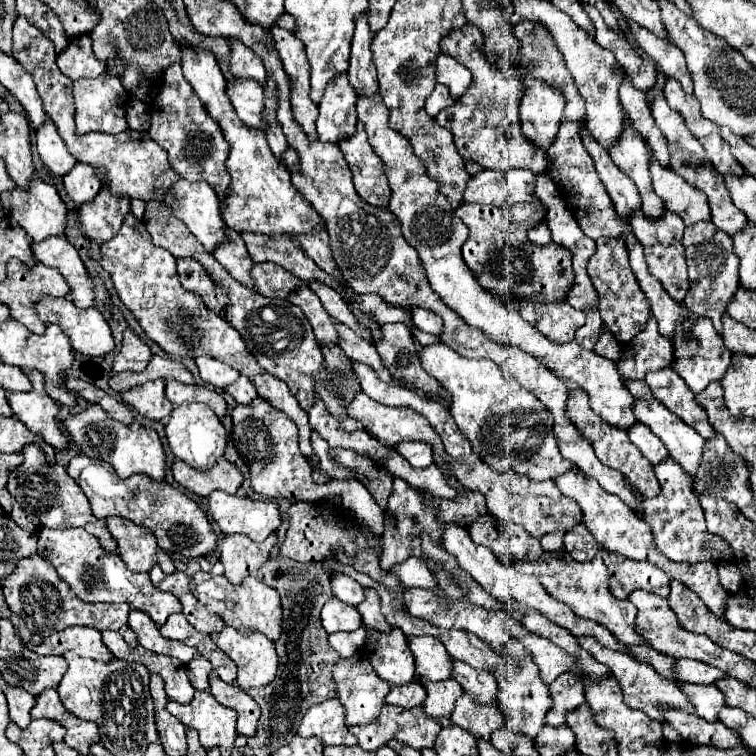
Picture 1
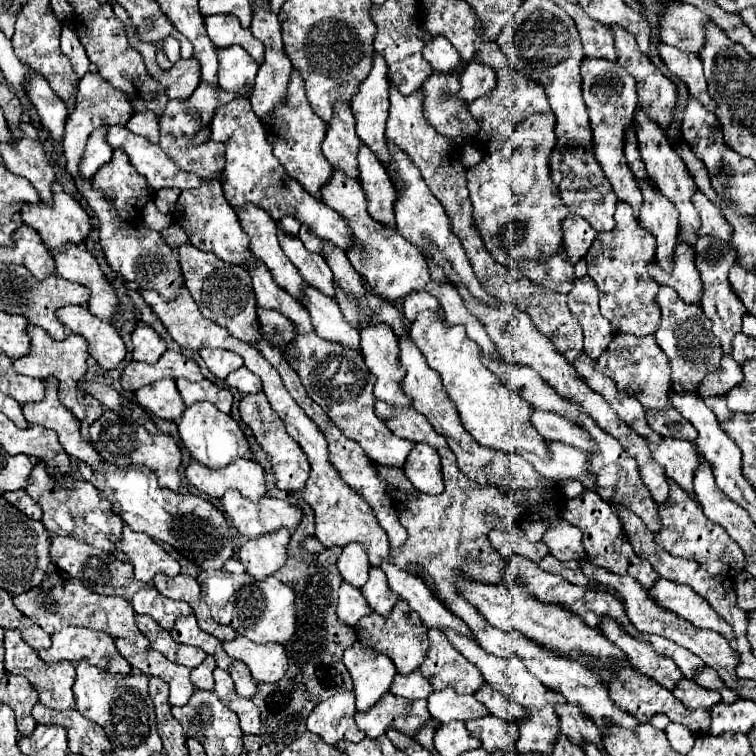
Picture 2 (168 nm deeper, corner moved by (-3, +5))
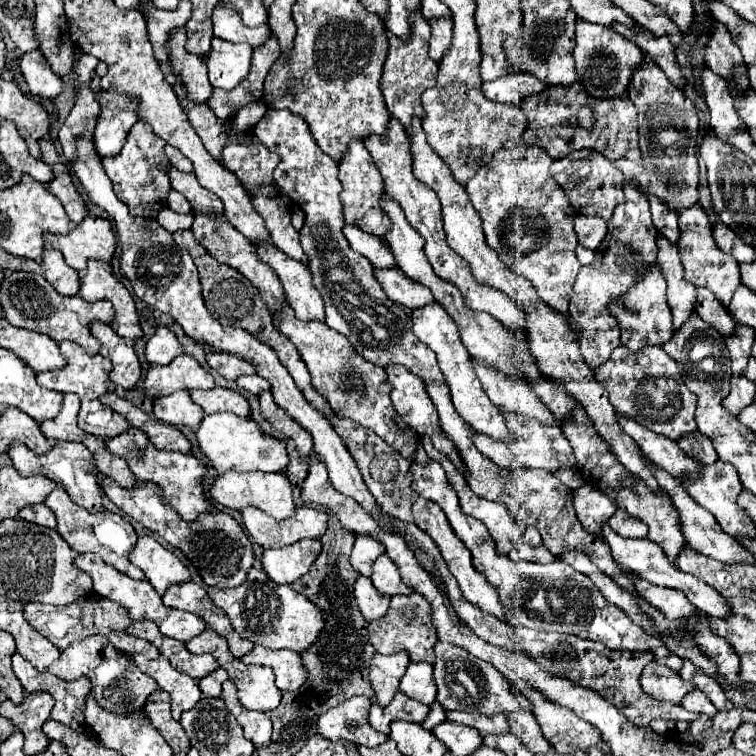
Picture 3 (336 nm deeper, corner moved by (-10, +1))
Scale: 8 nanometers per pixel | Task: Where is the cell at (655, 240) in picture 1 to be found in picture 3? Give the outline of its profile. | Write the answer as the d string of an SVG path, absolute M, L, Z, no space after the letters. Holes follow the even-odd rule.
M701 287L701 289L697 289L697 299L699 299L699 305L697 305L699 317L709 327L713 327L721 337L725 337L725 339L731 337L735 333L735 321L731 319L727 309L715 299L715 295L711 295L711 291Z

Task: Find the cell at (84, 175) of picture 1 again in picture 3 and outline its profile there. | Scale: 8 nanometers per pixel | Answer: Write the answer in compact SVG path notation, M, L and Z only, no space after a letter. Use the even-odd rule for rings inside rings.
M101 91L97 95L101 105L101 117L95 127L95 149L101 157L115 155L121 151L129 129L139 121L137 107L139 99L127 95L115 95Z

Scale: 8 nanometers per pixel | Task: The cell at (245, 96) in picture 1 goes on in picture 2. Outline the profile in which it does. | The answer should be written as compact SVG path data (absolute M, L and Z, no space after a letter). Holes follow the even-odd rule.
M228 47L218 49L218 61L218 85L228 93L250 99L258 71L258 65L252 63L252 57L246 55L242 47Z

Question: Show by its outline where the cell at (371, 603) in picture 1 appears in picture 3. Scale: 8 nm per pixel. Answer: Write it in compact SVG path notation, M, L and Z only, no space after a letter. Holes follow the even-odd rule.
M387 553L379 555L379 559L373 563L373 575L371 575L373 585L377 587L379 593L383 595L399 595L399 593L411 593L411 587L407 587L401 581L397 565L389 559Z

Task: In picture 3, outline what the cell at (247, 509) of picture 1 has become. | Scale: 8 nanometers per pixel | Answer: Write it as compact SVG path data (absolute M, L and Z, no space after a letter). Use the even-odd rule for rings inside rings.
M245 507L241 511L243 523L253 537L265 549L281 549L293 545L305 537L319 539L327 531L329 515L311 507L299 507L291 519L277 521L255 507Z

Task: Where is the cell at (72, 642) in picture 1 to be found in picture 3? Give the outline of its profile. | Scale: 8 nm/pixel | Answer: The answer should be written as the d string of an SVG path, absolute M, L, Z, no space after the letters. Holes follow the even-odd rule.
M103 635L83 639L83 643L71 643L71 647L67 647L67 651L61 653L59 661L55 661L49 667L49 673L63 681L87 677L93 685L93 695L99 701L99 705L111 711L113 715L131 715L135 711L141 711L145 707L147 697L159 689L151 677L137 669L129 655L123 655L119 649L111 647L111 643L103 639Z

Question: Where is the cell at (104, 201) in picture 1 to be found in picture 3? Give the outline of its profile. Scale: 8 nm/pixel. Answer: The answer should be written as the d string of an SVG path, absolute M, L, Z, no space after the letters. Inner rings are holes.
M139 119L131 127L131 131L127 135L127 141L125 141L123 149L119 151L119 155L103 157L103 169L113 183L113 191L129 207L131 215L157 217L161 205L167 203L167 195L171 191L167 169L171 167L171 163L165 157L163 147L165 147L163 139L155 137L149 123Z

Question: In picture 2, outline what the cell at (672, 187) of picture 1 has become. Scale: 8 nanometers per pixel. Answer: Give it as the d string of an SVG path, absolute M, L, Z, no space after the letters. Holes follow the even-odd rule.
M702 191L694 193L692 203L700 211L700 219L702 219L702 225L698 227L696 233L698 235L712 235L712 237L728 243L732 237L732 227L724 219L724 215L720 215L720 211L716 211L714 203Z

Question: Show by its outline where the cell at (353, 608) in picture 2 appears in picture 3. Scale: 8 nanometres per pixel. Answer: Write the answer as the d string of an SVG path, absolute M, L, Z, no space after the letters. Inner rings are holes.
M359 575L355 581L355 599L357 599L359 609L367 621L375 621L387 613L389 595L381 595L373 587L373 581L365 575Z

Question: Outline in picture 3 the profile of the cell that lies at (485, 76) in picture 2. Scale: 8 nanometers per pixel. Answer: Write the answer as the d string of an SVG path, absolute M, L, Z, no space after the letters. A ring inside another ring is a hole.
M513 73L491 83L483 83L483 93L487 99L497 103L515 103L519 105L525 97L545 91L549 85L535 79L531 73Z

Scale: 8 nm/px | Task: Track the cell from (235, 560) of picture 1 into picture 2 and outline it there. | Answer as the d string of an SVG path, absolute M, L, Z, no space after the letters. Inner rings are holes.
M280 529L256 539L248 539L238 549L238 561L246 567L246 573L254 579L266 579L286 563L290 531Z

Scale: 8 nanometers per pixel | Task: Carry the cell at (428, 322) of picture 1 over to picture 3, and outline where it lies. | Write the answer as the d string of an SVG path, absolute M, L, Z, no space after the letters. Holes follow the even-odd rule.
M373 267L373 275L387 293L387 297L393 299L395 303L401 303L407 309L417 309L433 301L431 291L425 285L409 279L399 267L393 269Z

